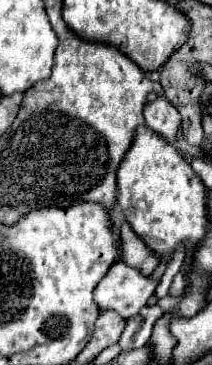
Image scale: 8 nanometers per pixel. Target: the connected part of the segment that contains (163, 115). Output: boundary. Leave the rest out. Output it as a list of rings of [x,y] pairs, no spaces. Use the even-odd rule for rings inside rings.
[[[155,98],[145,106],[145,124],[167,144],[175,144],[181,126],[181,116],[177,108],[167,102],[167,98]]]

